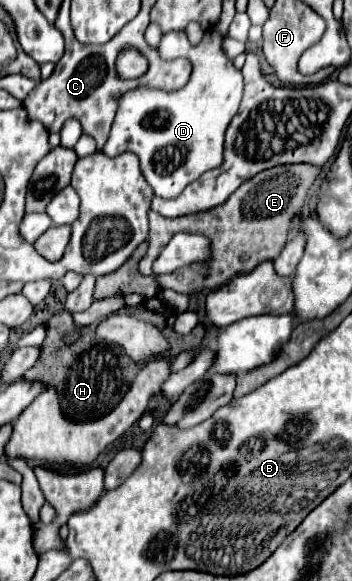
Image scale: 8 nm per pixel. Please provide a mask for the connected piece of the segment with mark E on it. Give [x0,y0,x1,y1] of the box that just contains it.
[139,164,321,294]

